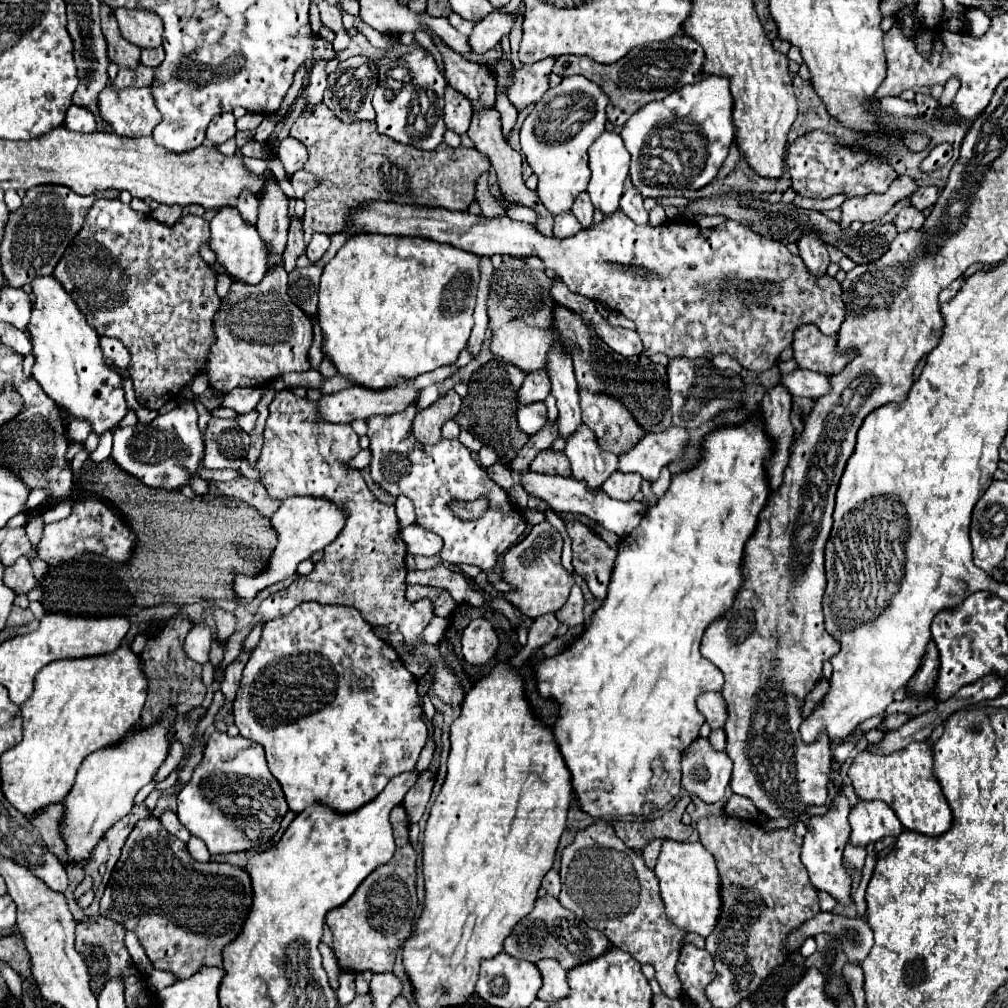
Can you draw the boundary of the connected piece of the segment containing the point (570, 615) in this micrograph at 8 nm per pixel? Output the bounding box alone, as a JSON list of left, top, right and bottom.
[556,584,584,628]

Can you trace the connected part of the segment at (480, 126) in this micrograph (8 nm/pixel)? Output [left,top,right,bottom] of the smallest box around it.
[468,108,554,236]

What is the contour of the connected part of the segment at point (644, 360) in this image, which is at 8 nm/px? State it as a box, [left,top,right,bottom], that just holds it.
[554,306,672,432]

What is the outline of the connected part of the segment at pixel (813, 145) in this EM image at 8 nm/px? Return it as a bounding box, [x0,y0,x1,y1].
[786,130,898,198]

